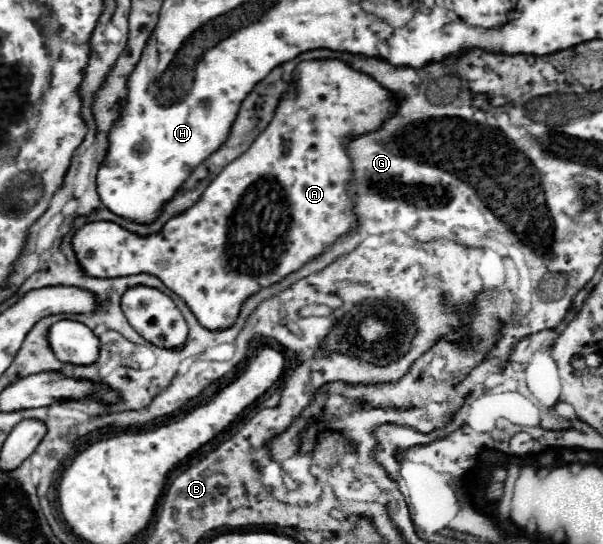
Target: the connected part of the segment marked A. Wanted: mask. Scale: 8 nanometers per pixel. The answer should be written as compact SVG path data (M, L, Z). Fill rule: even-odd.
M341 59L301 61L297 71L299 91L291 89L279 99L273 121L253 141L249 151L229 163L205 189L203 197L183 215L167 221L159 235L139 237L107 221L87 223L81 227L73 237L73 249L83 271L93 277L123 277L135 273L157 275L187 303L203 327L219 331L235 325L239 311L249 297L283 281L305 263L323 255L331 243L355 231L359 217L353 215L355 199L347 191L353 179L347 143L355 139L355 135L377 131L379 123L395 111L391 91Z

